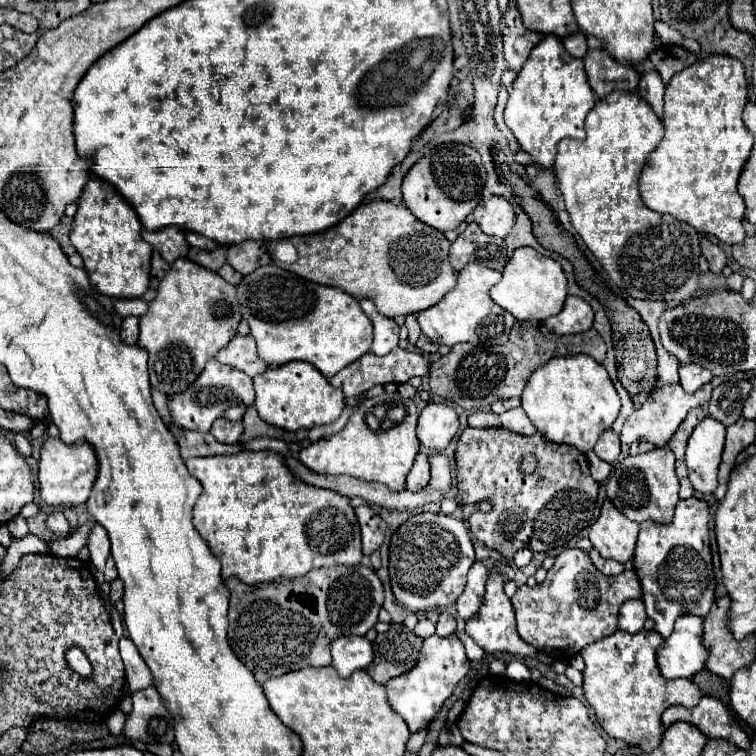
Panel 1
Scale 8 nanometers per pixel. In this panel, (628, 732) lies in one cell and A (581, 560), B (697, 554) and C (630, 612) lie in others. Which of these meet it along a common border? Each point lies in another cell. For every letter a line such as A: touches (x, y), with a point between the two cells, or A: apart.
A: touches (597, 640)
B: touches (659, 633)
C: touches (629, 632)

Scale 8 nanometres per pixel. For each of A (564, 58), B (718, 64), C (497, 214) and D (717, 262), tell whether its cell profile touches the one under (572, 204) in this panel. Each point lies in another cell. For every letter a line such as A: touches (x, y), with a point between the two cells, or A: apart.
A: touches (572, 137)
B: touches (641, 194)
C: apart
D: touches (699, 244)

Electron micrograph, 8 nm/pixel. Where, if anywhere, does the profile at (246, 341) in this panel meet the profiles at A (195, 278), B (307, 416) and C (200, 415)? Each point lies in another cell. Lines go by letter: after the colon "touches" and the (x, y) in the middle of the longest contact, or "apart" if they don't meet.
A: touches (225, 345)
B: touches (261, 373)
C: touches (233, 366)

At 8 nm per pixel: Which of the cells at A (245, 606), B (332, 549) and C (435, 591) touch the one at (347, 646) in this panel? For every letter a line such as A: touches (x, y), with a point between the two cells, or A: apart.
A: touches (336, 639)
B: apart
C: apart

